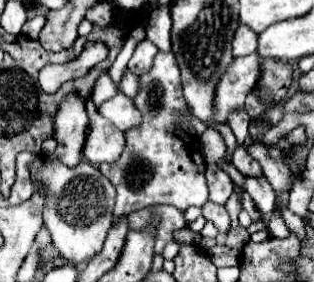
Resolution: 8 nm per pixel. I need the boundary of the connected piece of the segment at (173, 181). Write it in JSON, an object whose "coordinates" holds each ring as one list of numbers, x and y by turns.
{"coordinates":[[160,51,154,57,154,63,150,67,150,71,146,71,146,75,138,77,138,95,132,99,134,105,138,107,138,111,142,113,142,123,130,131,124,131,126,137,126,147,120,155,118,161,114,163,102,163,100,171,102,175,108,177,108,181,116,187,116,207,114,207,114,225,120,221,120,217,126,217,128,213,136,211,136,209,144,209,150,205,172,205,178,207,180,211,186,211,192,205,202,207,208,201,208,187,206,187,206,179,204,179,204,159,198,151,198,143,196,143,196,155,190,153,188,141,190,139,186,135,186,129,182,127,182,121,186,115,192,115,192,111,186,107,186,99,182,95,182,81,180,81,180,71,176,65,176,59,172,53,164,53]]}

